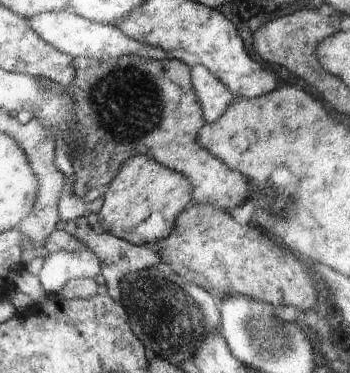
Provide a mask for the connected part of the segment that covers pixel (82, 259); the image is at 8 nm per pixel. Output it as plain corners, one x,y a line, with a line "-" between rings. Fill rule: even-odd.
85,249
77,254
57,252
44,258
38,278
47,294
59,295
69,279
97,278
102,274
101,269
101,260
93,250

